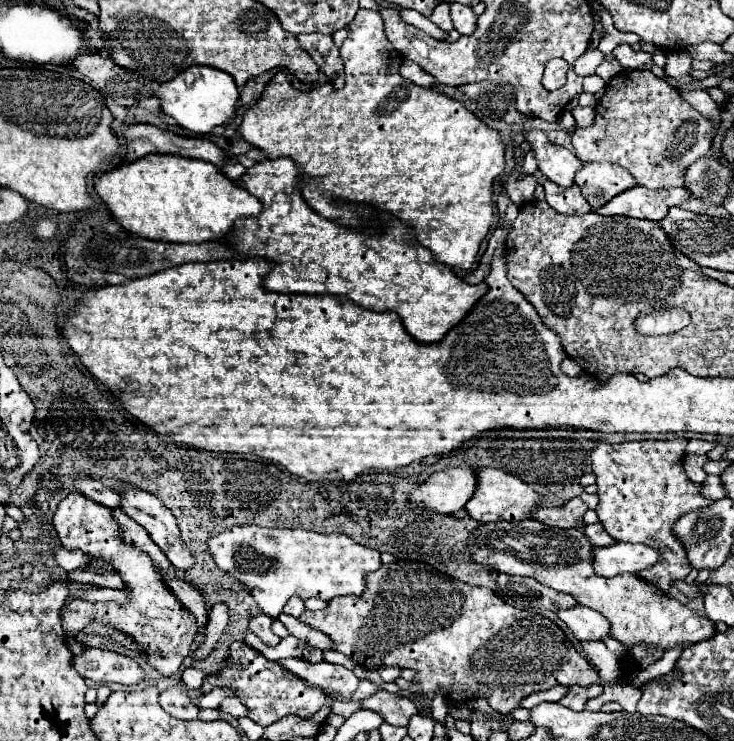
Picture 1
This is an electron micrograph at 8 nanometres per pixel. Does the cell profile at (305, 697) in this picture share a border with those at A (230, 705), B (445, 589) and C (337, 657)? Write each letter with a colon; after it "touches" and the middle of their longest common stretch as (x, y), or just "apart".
A: touches (242, 703)
B: apart
C: apart

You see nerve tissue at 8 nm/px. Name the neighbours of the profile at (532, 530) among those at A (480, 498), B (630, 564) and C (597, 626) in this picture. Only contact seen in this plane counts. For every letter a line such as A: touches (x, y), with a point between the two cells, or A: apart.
A: touches (504, 520)
B: touches (602, 575)
C: touches (599, 613)

